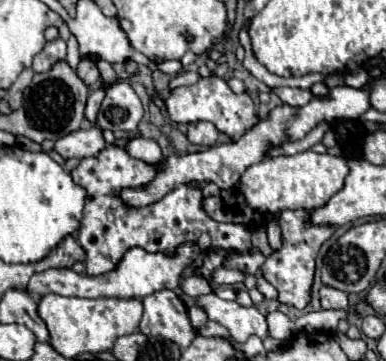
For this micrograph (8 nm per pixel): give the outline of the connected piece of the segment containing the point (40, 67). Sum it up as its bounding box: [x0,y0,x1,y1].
[33,38,67,72]

